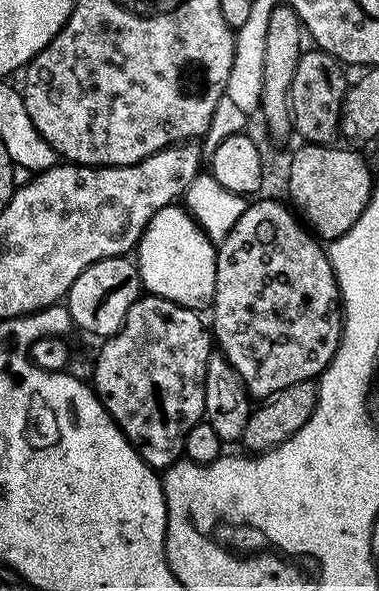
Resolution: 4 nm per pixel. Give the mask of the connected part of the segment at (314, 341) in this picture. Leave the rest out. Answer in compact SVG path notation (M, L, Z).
M257 199L244 209L234 228L216 247L212 339L249 394L261 401L280 393L280 389L288 389L288 385L321 376L344 334L344 304L339 298L327 248L303 226L293 210L290 212L274 199Z

